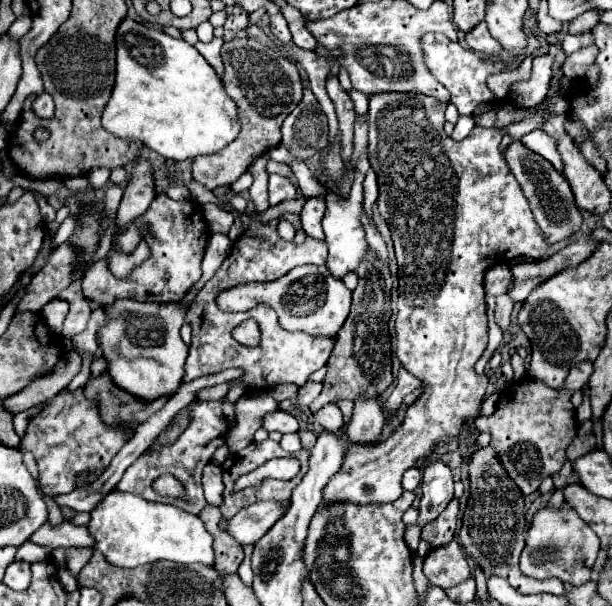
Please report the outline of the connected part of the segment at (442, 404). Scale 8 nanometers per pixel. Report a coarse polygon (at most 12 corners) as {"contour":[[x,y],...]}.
{"contour":[[370,96],[398,260],[396,356],[422,382],[324,504],[384,504],[488,390],[484,272],[544,240],[498,150],[444,102]]}

